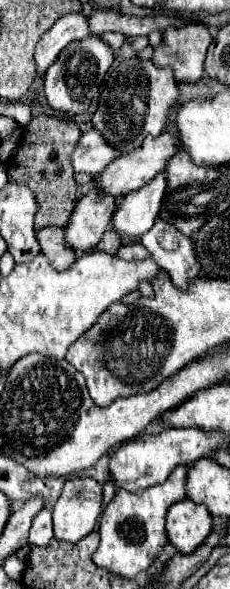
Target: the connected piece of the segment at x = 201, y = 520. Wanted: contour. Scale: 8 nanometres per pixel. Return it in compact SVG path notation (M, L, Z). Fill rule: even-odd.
M191 498L179 500L167 512L167 538L183 554L199 548L199 544L203 544L203 540L209 536L211 528L213 528L213 516L209 514L207 506L205 504L197 504Z

